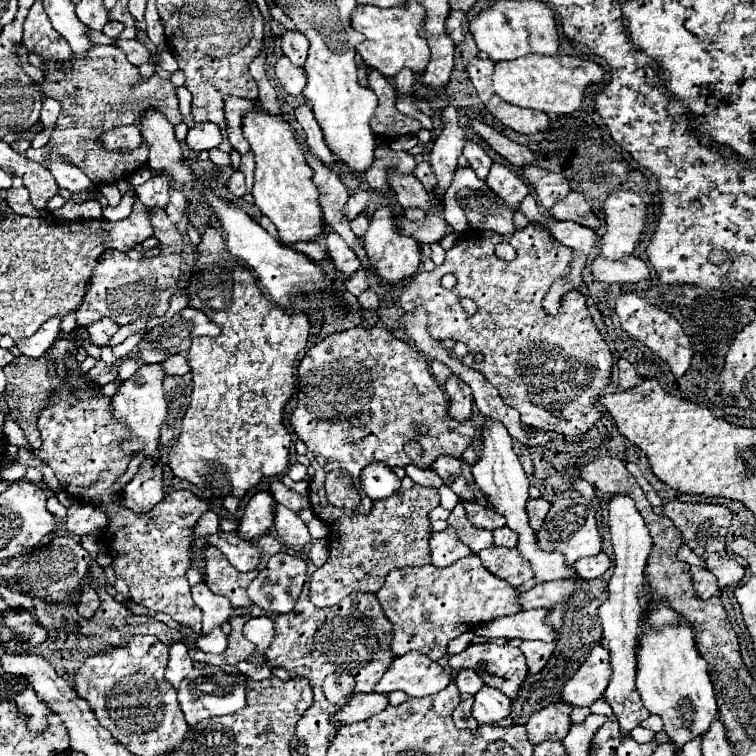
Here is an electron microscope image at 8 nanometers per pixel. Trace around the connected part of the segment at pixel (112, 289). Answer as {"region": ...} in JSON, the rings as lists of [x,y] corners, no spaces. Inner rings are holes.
{"region":[[[155,209],[151,213],[151,225],[159,243],[165,247],[161,257],[153,259],[129,259],[121,255],[121,251],[105,251],[103,261],[93,269],[89,291],[83,297],[83,303],[77,311],[77,325],[87,327],[89,323],[99,321],[101,317],[113,319],[117,325],[127,325],[139,317],[161,317],[169,309],[169,297],[175,293],[179,285],[179,265],[181,265],[181,233],[169,221],[167,213]],[[171,229],[171,233],[169,233]],[[177,247],[173,253],[171,249]]]}

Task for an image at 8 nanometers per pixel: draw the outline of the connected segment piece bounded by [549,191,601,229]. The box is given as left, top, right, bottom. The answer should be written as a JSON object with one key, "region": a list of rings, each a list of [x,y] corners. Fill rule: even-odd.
{"region":[[[571,191],[565,201],[559,201],[553,209],[549,209],[549,215],[559,221],[575,221],[589,229],[599,229],[601,221],[595,217],[595,213],[585,205],[585,197],[577,191]]]}

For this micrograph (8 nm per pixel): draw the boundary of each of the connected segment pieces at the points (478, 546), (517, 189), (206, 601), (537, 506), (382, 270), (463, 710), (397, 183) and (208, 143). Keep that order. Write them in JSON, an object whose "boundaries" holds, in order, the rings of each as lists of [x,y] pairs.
{"boundaries":[[[[461,503],[455,505],[455,509],[451,511],[449,515],[449,525],[457,531],[459,539],[473,551],[473,553],[479,553],[481,549],[493,545],[493,531],[489,529],[481,529],[481,527],[475,527],[467,515],[465,515],[465,509]]],[[[493,163],[491,171],[487,175],[487,185],[501,197],[509,207],[519,209],[519,201],[529,193],[529,187],[525,181],[511,169],[507,169],[503,163]]],[[[197,583],[193,589],[193,601],[203,611],[203,629],[201,635],[209,635],[215,627],[223,627],[231,621],[231,615],[237,615],[237,609],[231,607],[229,599],[209,591],[205,583]]],[[[541,497],[527,501],[527,517],[529,517],[529,523],[531,523],[533,531],[539,531],[541,523],[543,523],[547,511],[549,511],[549,507],[551,507],[551,503],[541,499]]],[[[379,207],[375,211],[375,215],[371,217],[371,225],[367,229],[367,235],[363,237],[363,243],[365,243],[365,251],[371,259],[371,263],[375,265],[377,275],[391,285],[415,275],[417,269],[421,267],[419,243],[413,237],[407,237],[401,233],[401,229],[397,227],[397,217],[391,207]]],[[[473,697],[465,699],[459,703],[459,707],[453,711],[453,723],[457,729],[463,729],[463,731],[469,731],[473,733],[477,729],[477,721],[475,717],[471,717],[471,705],[473,705]]],[[[391,173],[389,183],[403,209],[421,209],[421,211],[431,209],[431,195],[429,195],[429,191],[423,189],[423,185],[417,177]]],[[[195,123],[195,127],[191,127],[187,135],[187,145],[195,151],[219,147],[221,141],[223,141],[221,131],[213,123]]]]}

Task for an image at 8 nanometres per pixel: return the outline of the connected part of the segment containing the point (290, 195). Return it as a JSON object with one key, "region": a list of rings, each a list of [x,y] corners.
{"region":[[[255,107],[253,111],[245,113],[243,135],[249,141],[257,163],[253,187],[255,205],[277,227],[279,241],[283,245],[295,245],[299,241],[313,241],[321,237],[325,233],[325,219],[323,207],[319,205],[319,189],[311,181],[313,169],[305,163],[291,127],[283,119]]]}

